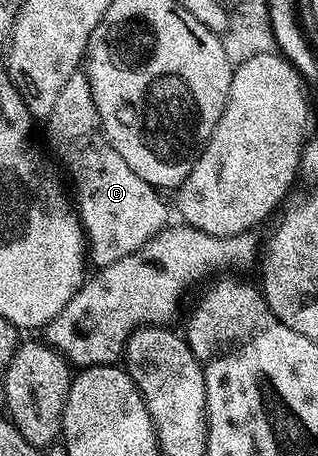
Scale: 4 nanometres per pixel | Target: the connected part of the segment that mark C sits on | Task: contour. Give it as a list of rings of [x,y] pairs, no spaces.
[[[86,73],[68,76],[68,84],[64,84],[60,96],[56,96],[56,104],[52,104],[52,112],[45,119],[44,126],[55,156],[62,161],[61,169],[70,173],[72,198],[76,203],[78,220],[82,224],[89,261],[95,267],[116,264],[116,260],[132,256],[144,248],[152,236],[166,229],[166,217],[170,210],[165,200],[158,195],[161,194],[159,187],[140,180],[140,176],[128,168],[124,156],[112,148],[102,131],[100,112],[96,112],[92,84]]]

